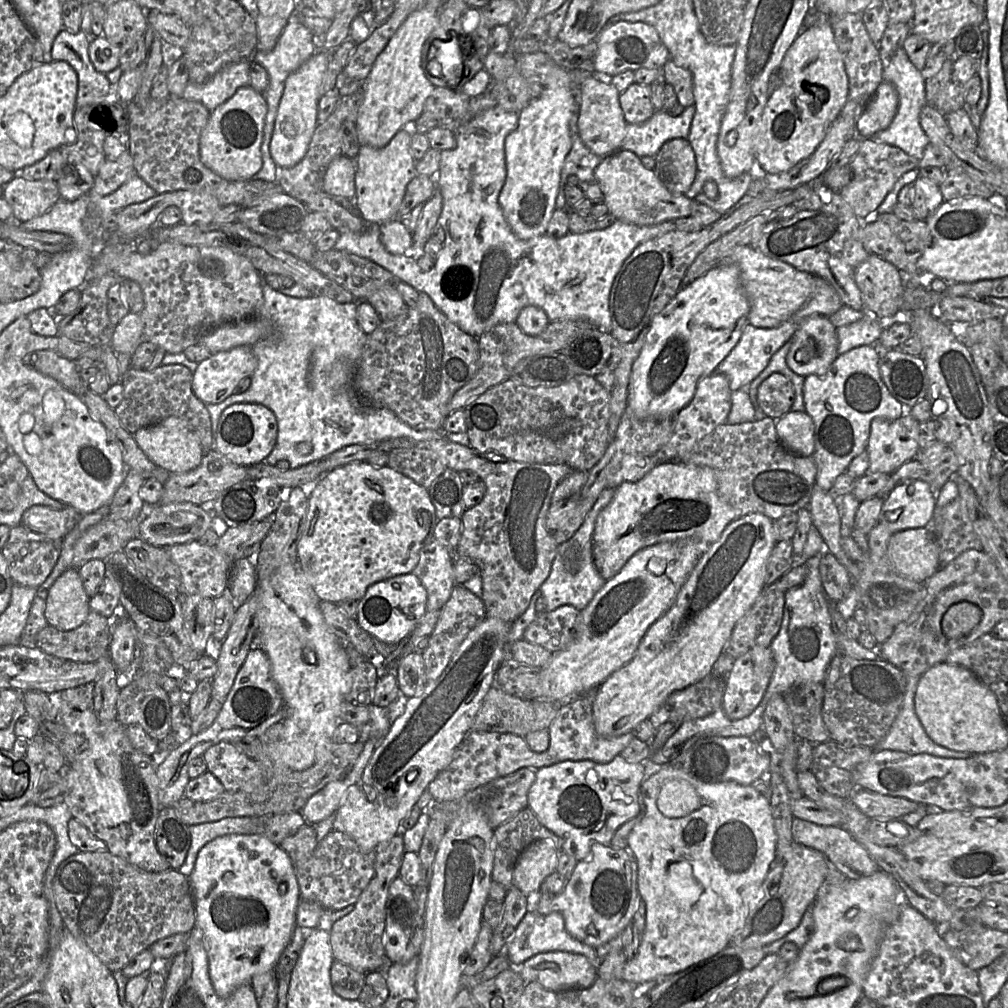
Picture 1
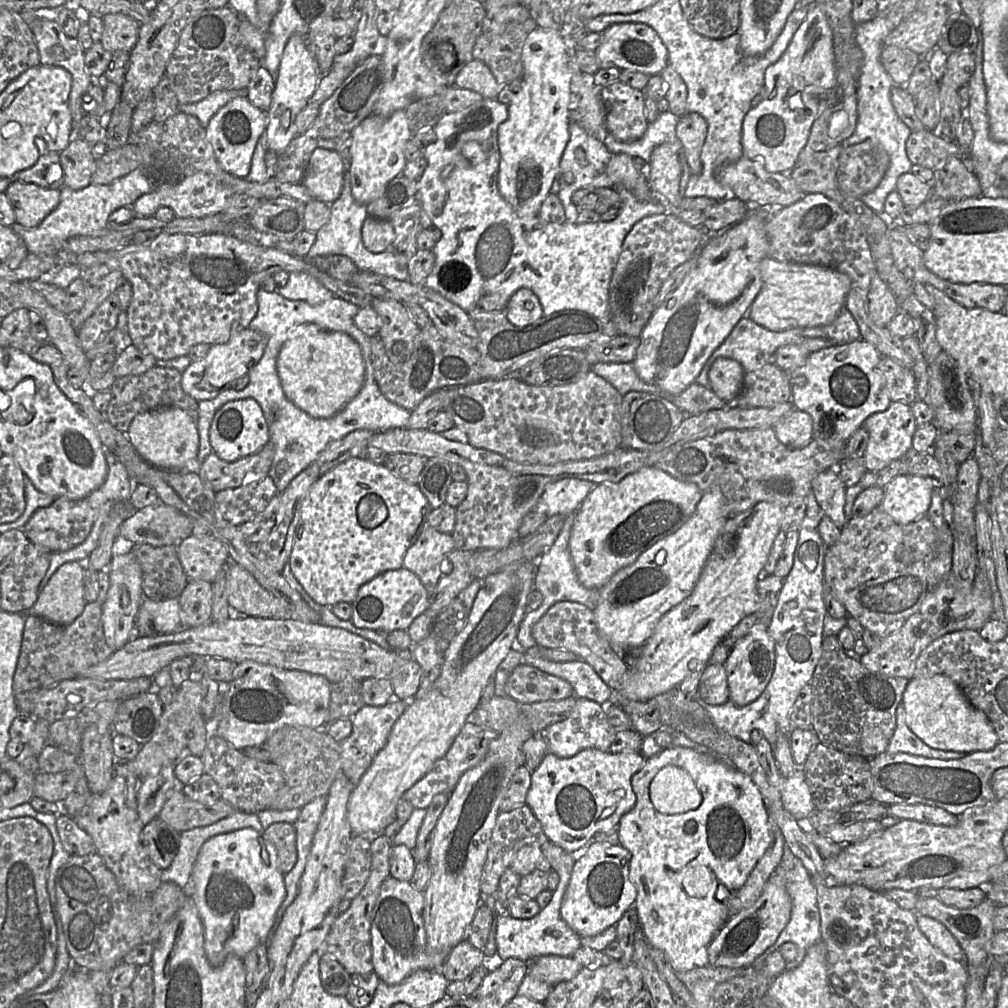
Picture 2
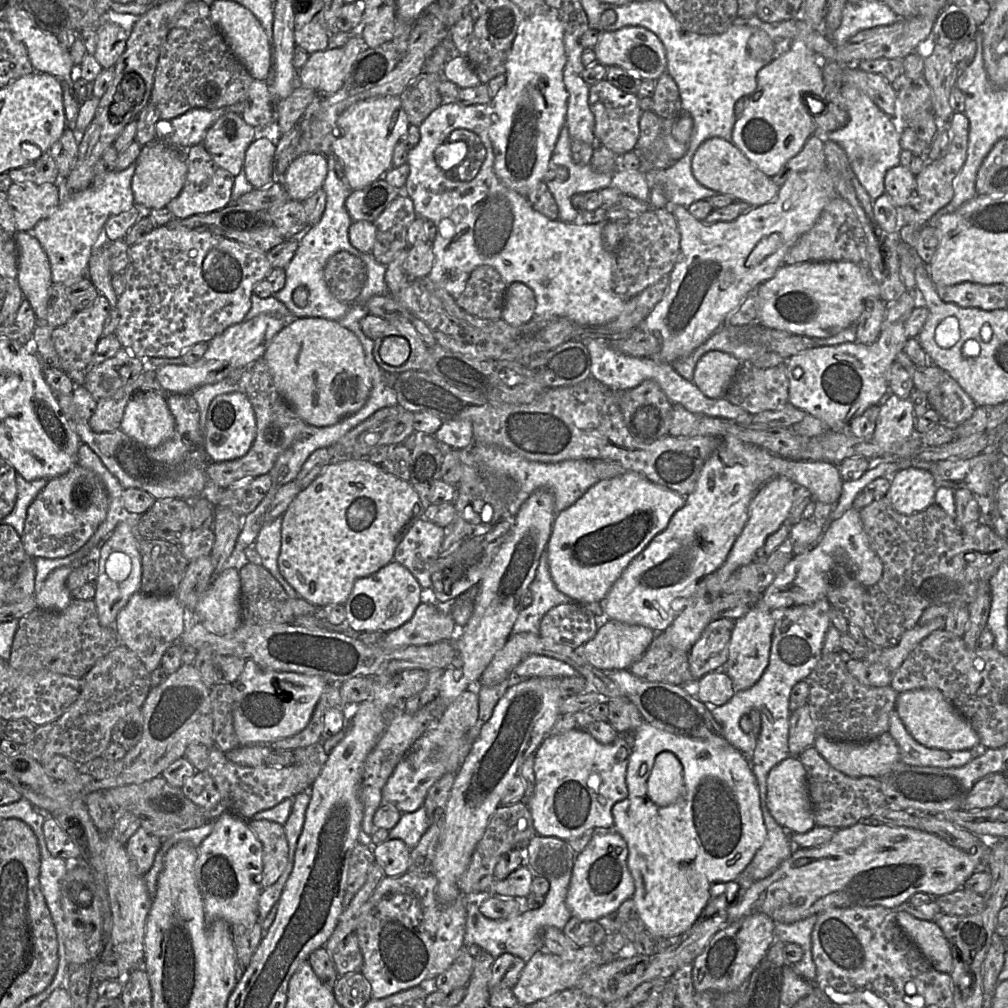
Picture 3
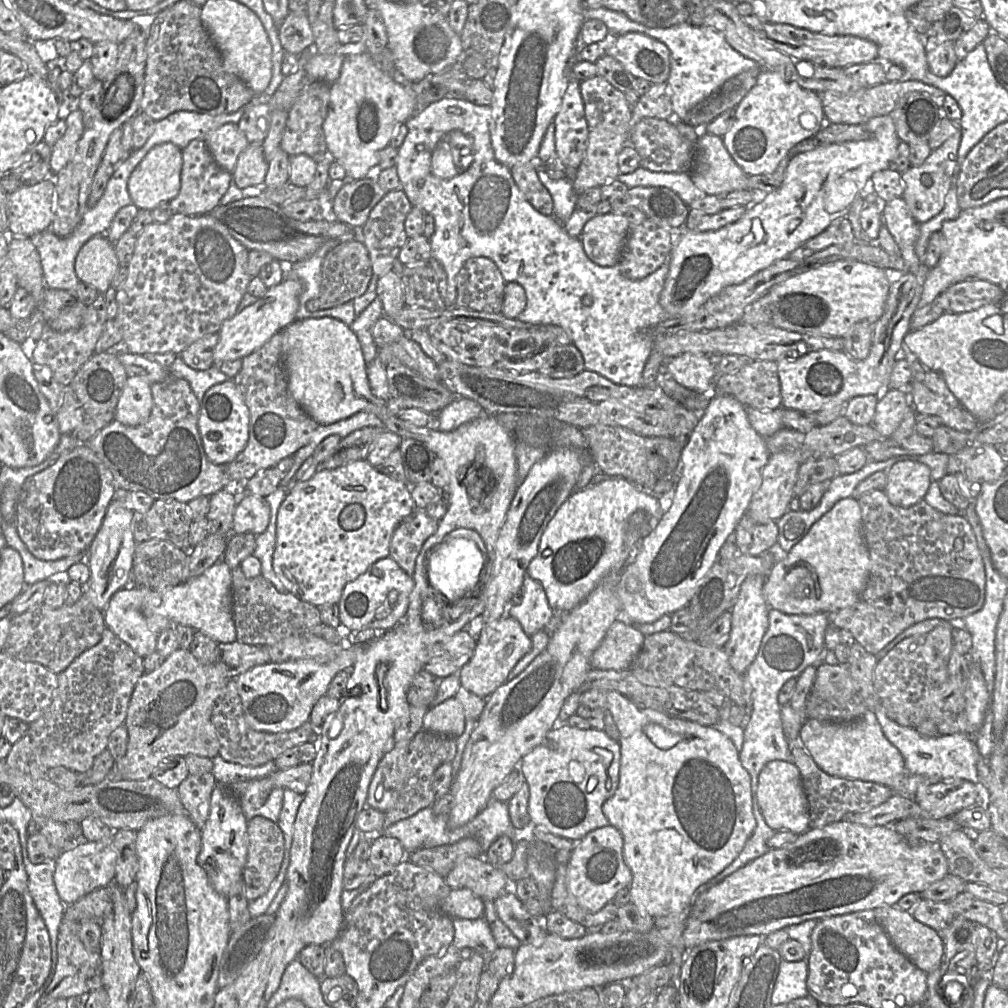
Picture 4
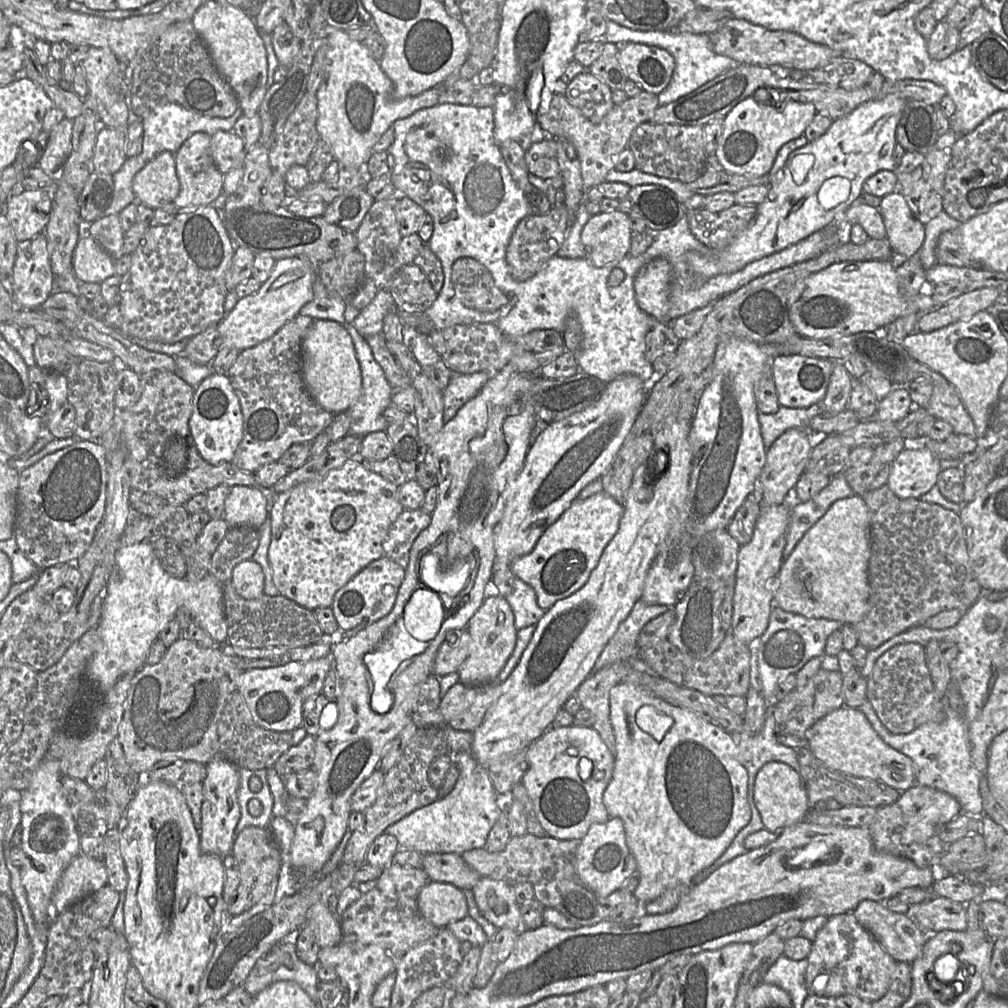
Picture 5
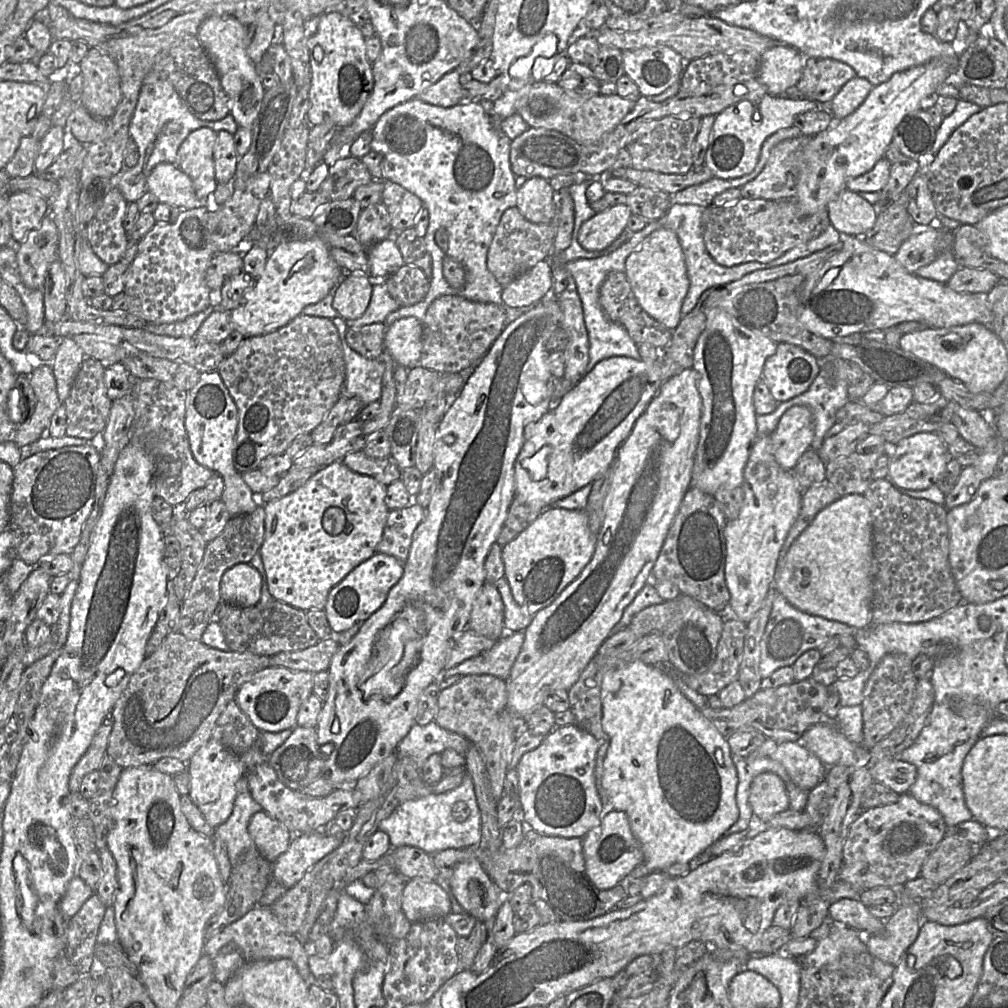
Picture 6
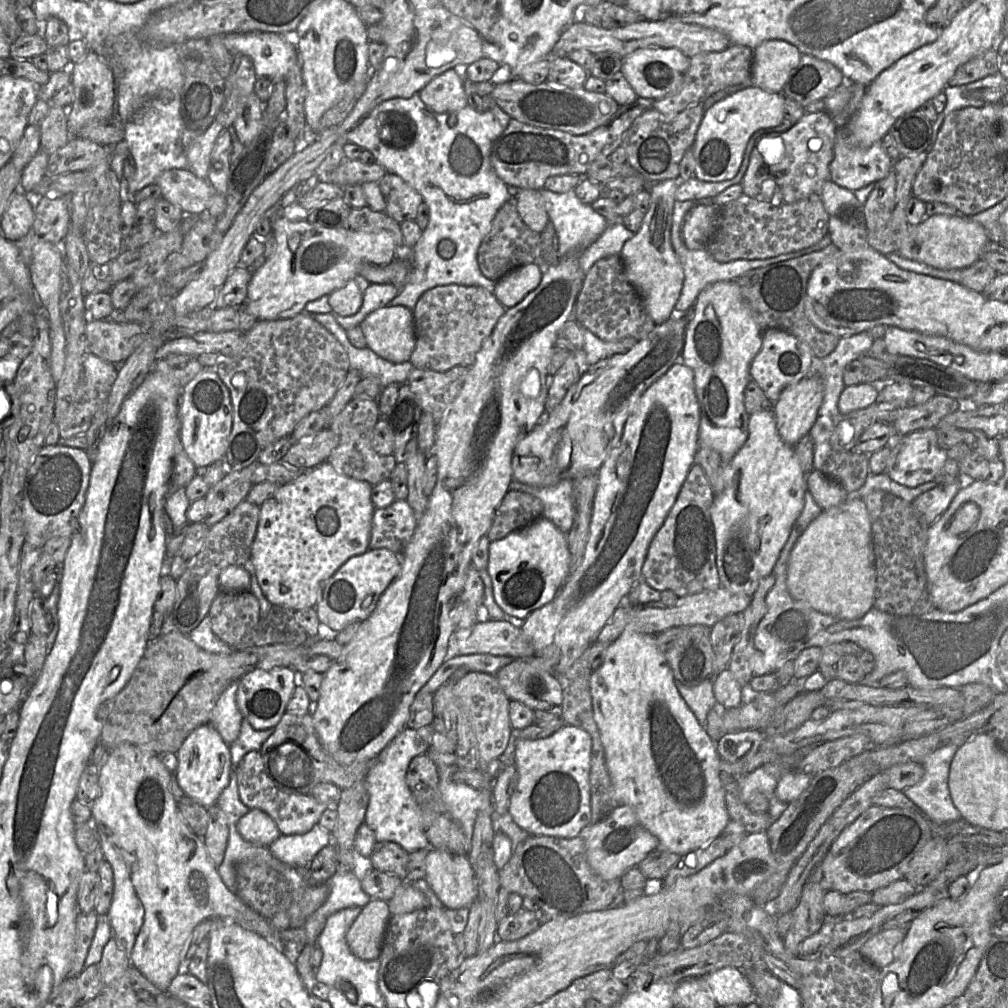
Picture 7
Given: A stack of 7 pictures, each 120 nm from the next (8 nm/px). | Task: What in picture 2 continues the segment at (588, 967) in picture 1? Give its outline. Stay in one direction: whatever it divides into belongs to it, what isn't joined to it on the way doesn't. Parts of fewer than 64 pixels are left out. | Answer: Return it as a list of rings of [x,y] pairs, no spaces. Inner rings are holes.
[[[546,955],[534,958],[527,963],[529,974],[552,987],[573,979],[583,968],[572,956]]]

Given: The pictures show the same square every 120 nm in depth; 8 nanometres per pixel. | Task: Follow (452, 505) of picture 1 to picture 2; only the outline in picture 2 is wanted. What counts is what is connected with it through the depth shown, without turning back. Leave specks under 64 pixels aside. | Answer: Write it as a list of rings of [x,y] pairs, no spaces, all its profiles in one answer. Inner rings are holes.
[[[427,458],[419,475],[417,486],[433,509],[446,503],[448,488],[454,481],[450,464],[443,458]]]

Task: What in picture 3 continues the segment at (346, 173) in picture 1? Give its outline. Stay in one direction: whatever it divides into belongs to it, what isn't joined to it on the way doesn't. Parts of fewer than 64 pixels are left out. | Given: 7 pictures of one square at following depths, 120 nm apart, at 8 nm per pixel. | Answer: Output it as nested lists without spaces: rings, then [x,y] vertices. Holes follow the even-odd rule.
[[[305,153],[305,154],[300,155],[296,159],[294,159],[290,163],[283,177],[281,179],[276,179],[276,180],[283,183],[290,199],[303,202],[316,190],[323,187],[325,178],[327,175],[327,171],[328,171],[328,166],[327,166],[326,156],[319,154],[319,153]]]

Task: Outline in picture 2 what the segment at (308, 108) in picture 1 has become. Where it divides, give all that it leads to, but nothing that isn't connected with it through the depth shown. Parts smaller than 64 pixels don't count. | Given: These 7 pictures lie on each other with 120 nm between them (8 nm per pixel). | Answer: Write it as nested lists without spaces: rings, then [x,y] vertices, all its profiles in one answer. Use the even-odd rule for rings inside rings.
[[[292,35],[283,51],[274,83],[272,100],[266,112],[267,148],[276,154],[282,153],[298,135],[296,126],[297,115],[307,106],[314,94],[320,79],[320,68],[313,54],[305,46],[305,35]]]

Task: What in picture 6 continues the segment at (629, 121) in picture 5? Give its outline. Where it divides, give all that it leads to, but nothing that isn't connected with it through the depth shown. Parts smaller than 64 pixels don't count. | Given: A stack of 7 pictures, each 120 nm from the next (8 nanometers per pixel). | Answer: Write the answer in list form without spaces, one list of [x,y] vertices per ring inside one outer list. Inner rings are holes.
[[[534,82],[517,90],[516,113],[529,127],[558,131],[578,143],[589,145],[598,141],[617,126],[631,111],[635,99],[622,98],[618,94],[596,95],[588,99],[574,97],[554,82]]]

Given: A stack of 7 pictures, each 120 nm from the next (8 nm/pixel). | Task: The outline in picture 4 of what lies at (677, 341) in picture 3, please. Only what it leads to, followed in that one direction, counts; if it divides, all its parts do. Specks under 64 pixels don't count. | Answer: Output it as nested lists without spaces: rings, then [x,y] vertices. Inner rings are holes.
[[[891,115],[877,116],[869,119],[864,123],[866,129],[871,136],[867,140],[849,141],[842,143],[834,143],[827,146],[815,148],[811,151],[806,151],[797,154],[790,161],[785,171],[783,183],[779,189],[768,194],[757,194],[755,202],[747,207],[746,213],[736,222],[729,224],[716,231],[708,232],[693,232],[686,228],[682,232],[674,231],[674,249],[671,253],[670,271],[665,281],[663,291],[660,294],[660,305],[667,313],[669,318],[683,317],[695,314],[698,309],[711,297],[717,295],[724,288],[743,283],[748,278],[752,277],[759,271],[769,267],[777,260],[787,258],[794,250],[802,246],[811,238],[823,232],[833,221],[846,217],[854,202],[865,194],[865,187],[867,182],[872,179],[873,175],[882,170],[896,170],[896,152],[900,140],[897,136],[895,125]]]

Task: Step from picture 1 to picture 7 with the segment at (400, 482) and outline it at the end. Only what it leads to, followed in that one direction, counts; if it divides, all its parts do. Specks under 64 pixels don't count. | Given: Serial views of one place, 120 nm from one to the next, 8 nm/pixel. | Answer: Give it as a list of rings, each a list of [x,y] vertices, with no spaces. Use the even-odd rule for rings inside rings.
[[[329,462],[303,473],[299,478],[278,487],[259,507],[260,514],[251,548],[258,584],[272,605],[294,611],[315,607],[326,581],[351,557],[369,549],[375,507],[371,500],[372,485],[339,474]]]

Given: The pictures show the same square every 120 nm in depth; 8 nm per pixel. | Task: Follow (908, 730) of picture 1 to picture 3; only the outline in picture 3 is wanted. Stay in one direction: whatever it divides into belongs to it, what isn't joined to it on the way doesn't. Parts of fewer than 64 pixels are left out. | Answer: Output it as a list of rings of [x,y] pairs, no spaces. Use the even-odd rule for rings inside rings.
[[[895,710],[890,713],[889,733],[899,748],[900,761],[911,766],[962,767],[976,758],[982,749],[981,746],[958,751],[928,748],[912,737]]]

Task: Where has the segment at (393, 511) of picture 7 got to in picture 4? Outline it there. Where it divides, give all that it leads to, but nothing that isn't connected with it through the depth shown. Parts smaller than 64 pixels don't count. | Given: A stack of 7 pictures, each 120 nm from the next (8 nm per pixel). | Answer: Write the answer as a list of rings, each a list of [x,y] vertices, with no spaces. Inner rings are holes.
[[[415,510],[396,527],[390,540],[389,557],[410,577],[424,542],[432,536],[438,522],[423,510]]]

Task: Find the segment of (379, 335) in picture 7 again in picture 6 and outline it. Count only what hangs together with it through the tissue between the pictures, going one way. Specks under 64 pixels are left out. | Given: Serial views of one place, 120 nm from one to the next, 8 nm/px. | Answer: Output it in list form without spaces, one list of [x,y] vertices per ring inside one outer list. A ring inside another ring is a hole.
[[[405,317],[388,325],[384,336],[385,353],[395,364],[407,369],[419,366],[422,351],[422,324],[415,317]]]

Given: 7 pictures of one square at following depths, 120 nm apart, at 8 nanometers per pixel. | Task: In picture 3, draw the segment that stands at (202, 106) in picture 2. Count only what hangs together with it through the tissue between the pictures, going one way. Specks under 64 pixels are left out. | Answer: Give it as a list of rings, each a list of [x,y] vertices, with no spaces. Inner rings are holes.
[[[238,102],[217,109],[193,108],[184,114],[157,124],[158,140],[166,141],[180,149],[188,149],[195,144],[203,144],[207,130],[223,115],[233,112],[241,115],[244,103]],[[170,122],[172,131],[166,127]]]

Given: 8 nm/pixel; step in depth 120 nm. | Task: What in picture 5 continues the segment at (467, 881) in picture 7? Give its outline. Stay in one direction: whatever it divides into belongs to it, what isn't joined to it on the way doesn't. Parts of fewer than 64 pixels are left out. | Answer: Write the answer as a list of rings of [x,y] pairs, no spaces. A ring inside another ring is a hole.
[[[481,877],[471,891],[480,913],[495,927],[509,928],[517,933],[527,931],[513,887],[502,881]]]

